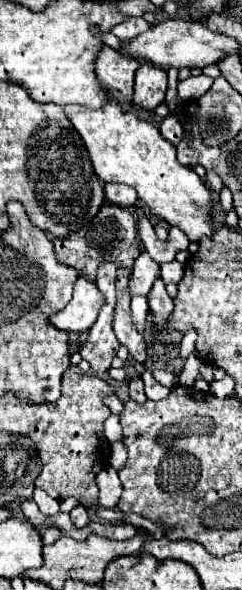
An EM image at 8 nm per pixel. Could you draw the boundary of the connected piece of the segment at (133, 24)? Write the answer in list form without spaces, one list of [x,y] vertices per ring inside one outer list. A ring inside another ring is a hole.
[[[128,16],[124,22],[116,24],[116,28],[112,28],[110,32],[116,34],[120,40],[132,40],[134,36],[138,36],[140,32],[144,32],[148,28],[150,28],[150,24],[144,18],[140,18],[140,16]]]

